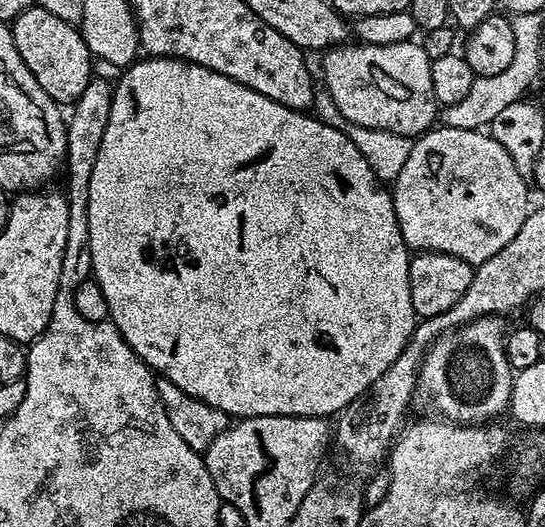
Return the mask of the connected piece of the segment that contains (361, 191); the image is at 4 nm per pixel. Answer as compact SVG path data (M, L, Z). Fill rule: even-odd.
M150 57L137 59L123 70L120 78L115 78L110 103L110 123L106 123L106 135L102 135L102 147L98 147L98 159L94 163L94 172L90 174L90 199L88 200L88 218L90 219L90 259L92 260L92 277L102 287L102 295L106 295L106 307L112 324L118 327L122 339L128 346L148 364L153 374L165 377L174 387L182 387L186 395L194 399L202 399L202 403L210 403L210 407L218 407L218 411L228 414L229 418L242 417L322 417L331 418L339 414L354 399L358 399L368 390L370 383L402 355L410 335L415 331L418 318L414 311L414 303L410 303L410 250L402 239L402 231L398 227L398 219L394 211L391 192L376 178L372 164L350 143L347 132L335 125L328 125L319 117L308 111L282 107L282 103L274 103L274 99L266 99L258 91L250 91L250 87L242 87L242 83L234 83L234 79L226 79L218 71L210 71L198 63L179 61L177 57Z

